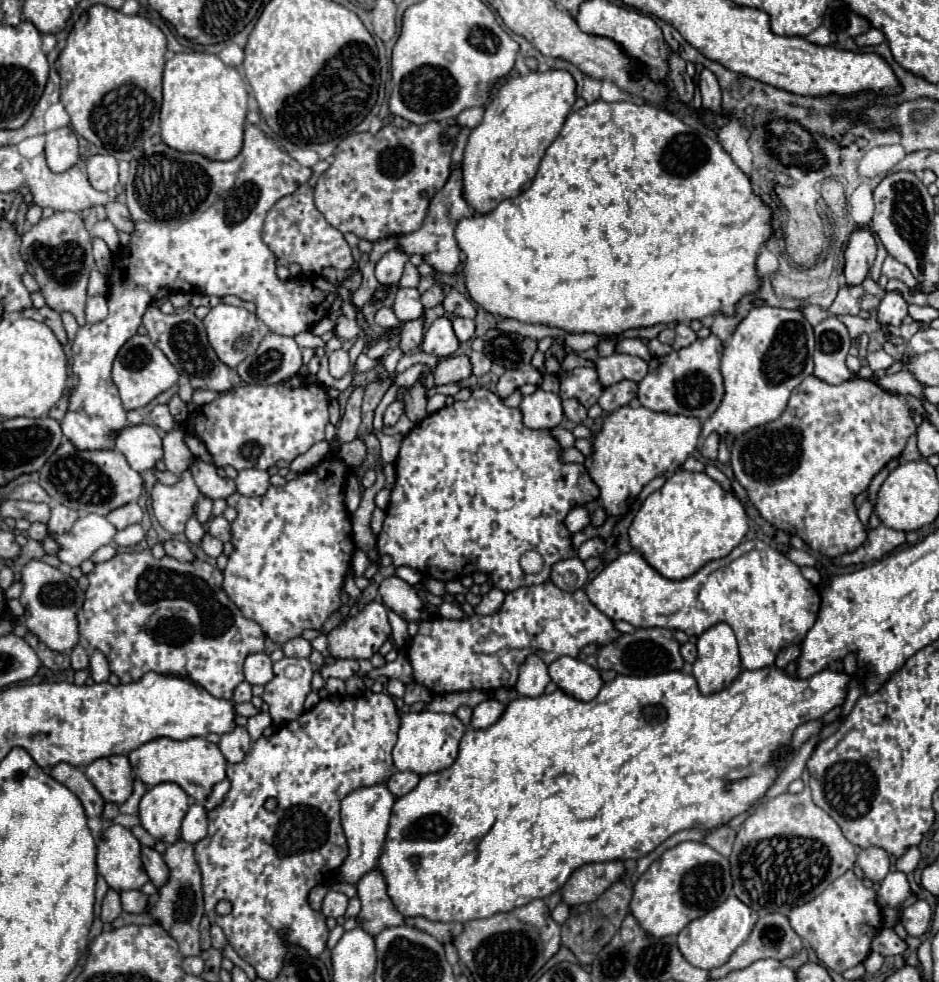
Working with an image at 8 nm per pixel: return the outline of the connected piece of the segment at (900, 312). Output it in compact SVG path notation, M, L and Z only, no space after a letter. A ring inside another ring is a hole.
M898 291L886 293L878 305L878 323L900 325L906 315L908 315L908 301L904 299L904 295Z

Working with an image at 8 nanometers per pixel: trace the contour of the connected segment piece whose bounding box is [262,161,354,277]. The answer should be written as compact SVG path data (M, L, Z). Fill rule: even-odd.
M318 161L312 167L312 177L300 185L292 195L282 197L266 215L264 229L262 229L262 241L270 247L270 251L278 257L282 263L298 263L308 277L318 277L324 267L336 267L336 269L350 269L354 265L352 253L348 243L344 241L342 233L328 225L324 215L314 205L314 185L318 177L328 169L328 161Z

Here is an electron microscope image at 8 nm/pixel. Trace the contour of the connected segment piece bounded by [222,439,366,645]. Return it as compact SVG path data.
M360 439L326 457L312 473L284 487L270 487L262 497L234 493L228 505L238 511L232 523L234 553L224 569L222 589L246 619L256 621L276 643L300 637L304 629L320 629L342 605L340 589L350 569L354 539L344 505L346 477L366 457Z

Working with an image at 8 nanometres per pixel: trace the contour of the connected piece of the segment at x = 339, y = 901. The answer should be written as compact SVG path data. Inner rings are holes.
M328 891L328 895L324 897L324 903L322 903L322 913L326 917L342 917L346 913L346 907L348 907L348 897L340 891Z

